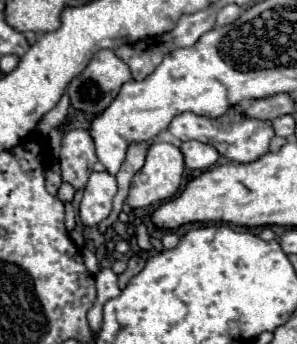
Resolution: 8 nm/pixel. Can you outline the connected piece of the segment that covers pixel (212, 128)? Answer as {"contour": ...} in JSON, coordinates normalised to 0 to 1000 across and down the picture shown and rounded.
{"contour":[[[774,314],[774,326],[754,343],[721,343],[721,349],[694,343],[694,337],[660,337],[660,331],[620,326],[620,331],[606,331],[606,337],[593,337],[579,349],[566,378],[593,401],[606,401],[613,413],[626,413],[626,407],[673,407],[687,419],[714,419],[754,459],[768,459],[781,471],[815,471],[815,477],[835,477],[835,471],[855,471],[855,465],[882,459],[902,442],[909,401],[923,395],[909,349],[896,349],[896,355],[875,349],[869,355],[855,343],[822,343],[815,331],[801,331],[781,314]]]}

